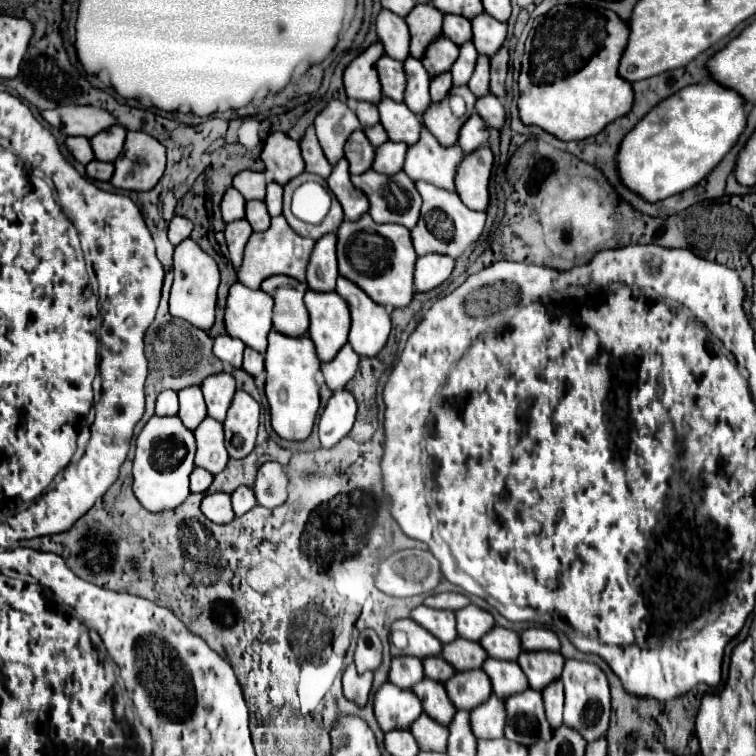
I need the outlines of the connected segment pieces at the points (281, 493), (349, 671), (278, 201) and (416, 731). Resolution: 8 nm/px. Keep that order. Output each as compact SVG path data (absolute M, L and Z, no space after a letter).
M266 462L260 466L256 484L254 484L254 494L258 504L266 508L276 508L288 498L288 474L282 464L278 462Z
M350 664L350 666L346 668L346 672L344 672L342 686L344 686L344 696L362 708L362 706L366 706L368 696L370 696L372 672L358 674L358 672L356 672L356 666Z
M270 182L268 184L268 192L266 192L266 206L268 206L268 214L270 216L278 216L282 214L282 192L284 188L276 182Z
M420 714L420 718L410 726L410 732L414 734L420 750L436 750L436 752L446 750L448 728L428 718L428 714Z

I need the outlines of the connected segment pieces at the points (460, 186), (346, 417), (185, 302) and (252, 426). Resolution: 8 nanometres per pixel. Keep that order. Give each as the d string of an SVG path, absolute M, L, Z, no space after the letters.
M488 146L478 148L468 154L460 164L456 174L456 194L466 202L470 210L486 212L490 204L490 172L494 164L494 154Z
M340 388L332 394L318 422L318 436L324 448L332 448L336 442L348 436L348 432L354 426L356 412L358 402L350 390Z
M192 238L180 242L174 250L174 284L170 290L170 314L188 320L196 328L210 330L214 324L218 284L220 284L220 270L216 260L208 256Z
M238 390L224 420L226 450L232 458L244 458L254 450L260 424L260 404L244 390Z

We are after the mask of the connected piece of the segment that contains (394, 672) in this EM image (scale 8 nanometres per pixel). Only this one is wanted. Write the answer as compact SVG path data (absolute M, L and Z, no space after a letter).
M396 656L392 658L392 668L388 674L388 680L404 690L410 690L424 678L424 668L420 658L412 656Z

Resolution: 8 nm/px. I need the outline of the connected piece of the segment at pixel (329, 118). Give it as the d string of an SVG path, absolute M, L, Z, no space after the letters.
M330 100L328 106L314 120L316 136L332 166L344 158L344 144L348 136L360 128L356 114L340 100Z

